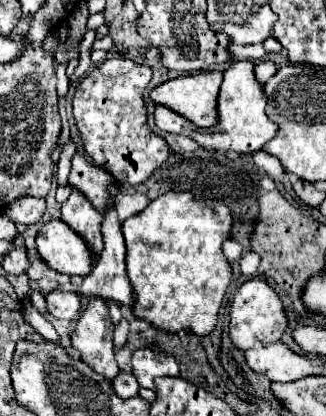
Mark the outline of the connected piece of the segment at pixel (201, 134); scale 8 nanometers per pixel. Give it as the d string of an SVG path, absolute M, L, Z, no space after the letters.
M231 61L231 65L225 69L225 79L223 79L221 93L219 93L217 111L219 111L221 119L215 129L199 129L197 125L193 125L191 121L187 121L185 117L181 117L179 113L175 113L173 109L169 109L165 105L155 107L155 125L167 133L187 135L187 137L199 141L201 147L205 147L205 149L237 151L237 153L251 155L255 151L261 151L279 131L279 127L267 119L265 105L267 105L267 95L263 91L263 85L255 77L255 63Z

